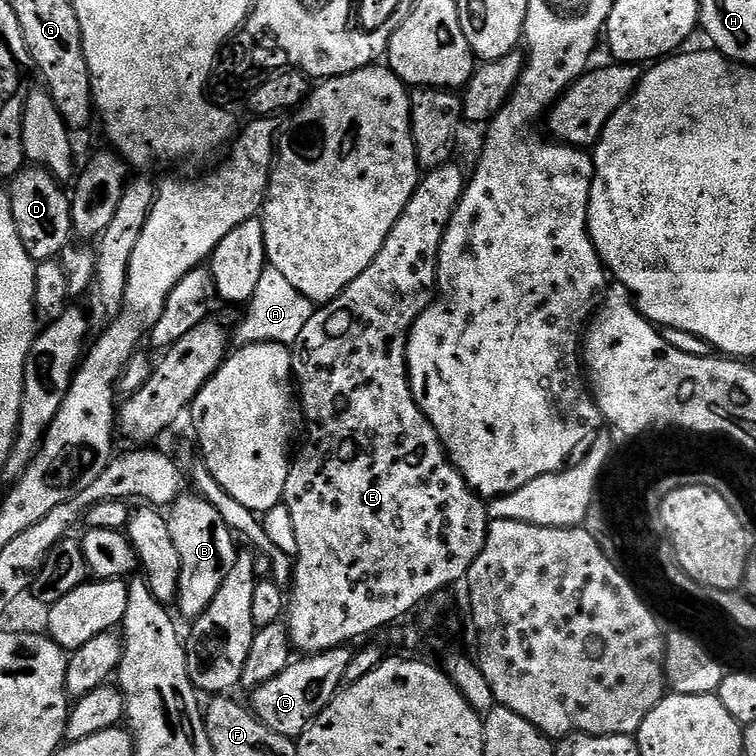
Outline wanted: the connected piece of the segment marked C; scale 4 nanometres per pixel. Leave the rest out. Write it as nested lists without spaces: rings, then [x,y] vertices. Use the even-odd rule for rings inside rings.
[[[348,646],[332,648],[328,652],[317,652],[296,658],[289,663],[282,674],[270,678],[251,693],[250,707],[258,719],[270,730],[283,736],[299,738],[308,729],[309,724],[326,710],[326,706],[344,684],[346,666],[350,666],[353,649]]]

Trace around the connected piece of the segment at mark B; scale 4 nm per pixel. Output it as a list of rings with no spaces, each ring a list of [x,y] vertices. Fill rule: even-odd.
[[[197,494],[177,496],[166,519],[170,526],[170,538],[174,538],[174,546],[178,546],[180,559],[180,581],[175,607],[180,608],[185,621],[191,622],[204,613],[206,606],[210,606],[214,594],[218,594],[218,586],[222,586],[226,574],[230,574],[238,555],[238,540],[218,510]]]

